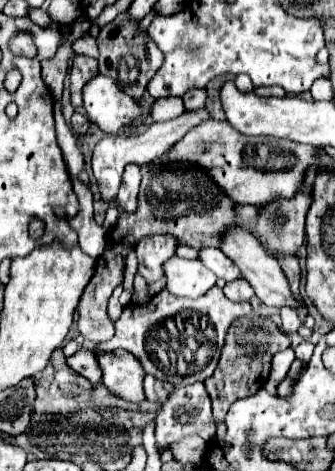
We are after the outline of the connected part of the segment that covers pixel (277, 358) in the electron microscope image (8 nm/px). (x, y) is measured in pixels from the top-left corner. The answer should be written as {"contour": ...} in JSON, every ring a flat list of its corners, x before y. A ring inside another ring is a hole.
{"contour":[[284,349,284,351,280,351,280,353,274,355,270,379,268,379,268,383,266,383,266,389,268,389,270,393,276,393,276,381,282,379,282,377,286,377,292,361,294,361,294,349]]}

